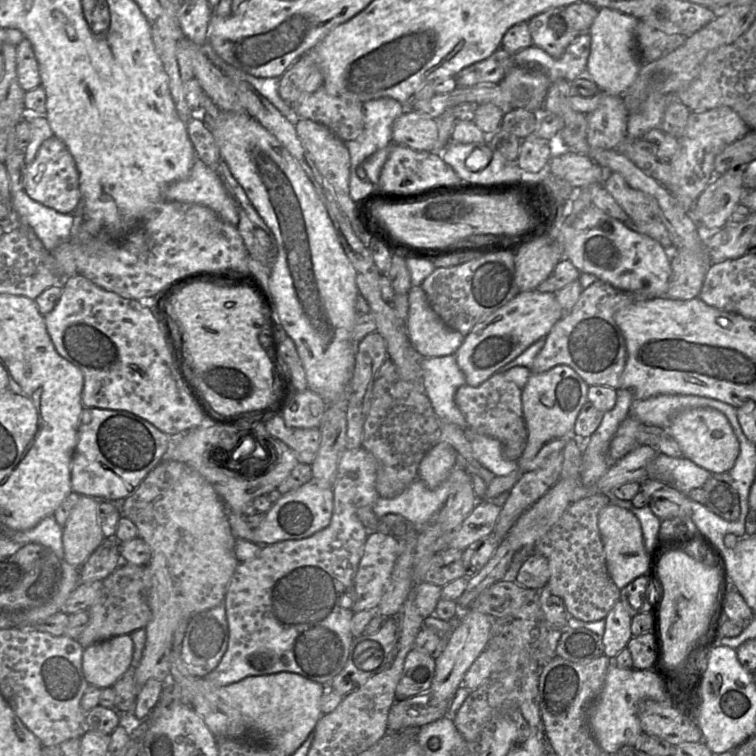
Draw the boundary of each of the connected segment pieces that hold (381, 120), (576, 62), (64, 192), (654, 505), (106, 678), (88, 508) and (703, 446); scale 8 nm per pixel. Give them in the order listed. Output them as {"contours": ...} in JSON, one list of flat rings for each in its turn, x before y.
{"contours":[[[390,97,369,100,363,104,364,127,362,132,355,140,344,142,350,157,349,175,352,174,354,168,357,168,369,156,392,144,393,124,406,109,407,105,403,105,398,100]],[[587,31,576,37,559,58,554,58,539,47,531,45,512,55,511,65,500,81,501,85,506,90,521,89,526,99,524,108,541,112,548,89,554,81,564,79,571,82,579,77,590,78,586,71,590,49,591,36]],[[52,136,40,146,35,159,26,165,25,193,34,201,63,214,73,214,80,208,79,172,65,143]],[[653,479,639,482,640,492,648,500,647,506,661,520,673,518,689,518,691,502,686,495,671,486]],[[130,635,115,636,84,648,82,671,86,681,97,688,112,687,131,667,133,650]],[[80,496,62,527,64,559,73,567,81,567,105,539,98,519,98,503,92,497]],[[691,408,678,413,669,427,669,433,678,443,683,457,711,474,729,472,739,455,739,441,727,419,712,408]]]}

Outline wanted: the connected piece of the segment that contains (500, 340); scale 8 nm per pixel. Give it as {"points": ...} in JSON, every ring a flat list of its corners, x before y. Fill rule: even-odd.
{"points":[[537,289,519,292,505,306,479,321,454,353,457,365,465,376,465,385,481,385,534,342,545,338,563,316,555,293,539,292]]}

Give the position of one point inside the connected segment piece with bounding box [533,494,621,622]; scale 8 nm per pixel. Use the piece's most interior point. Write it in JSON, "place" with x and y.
{"place":[573,546]}

